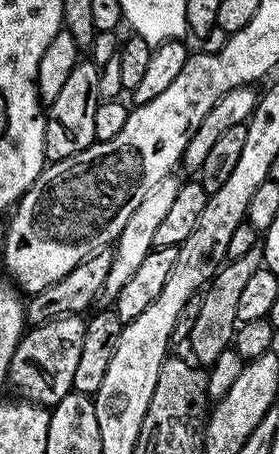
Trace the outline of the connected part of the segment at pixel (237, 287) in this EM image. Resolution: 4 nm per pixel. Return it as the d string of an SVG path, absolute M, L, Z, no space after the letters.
M258 248L251 249L245 255L241 255L241 259L224 264L202 290L201 312L197 315L197 323L193 323L189 342L192 353L190 356L200 366L210 367L217 359L217 355L221 355L221 351L232 348L237 328L237 303L241 300L241 294L245 292L253 271L261 268L262 264L262 252Z

